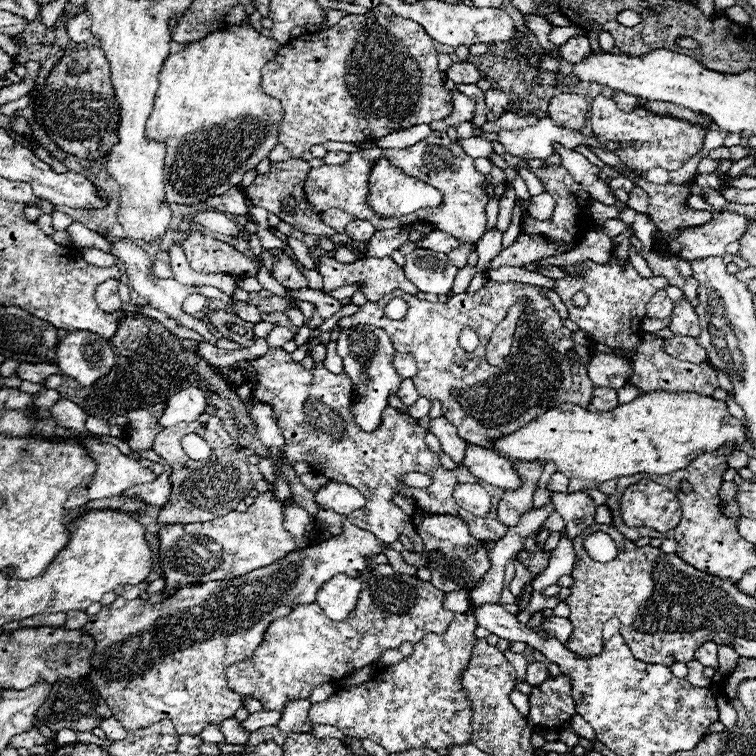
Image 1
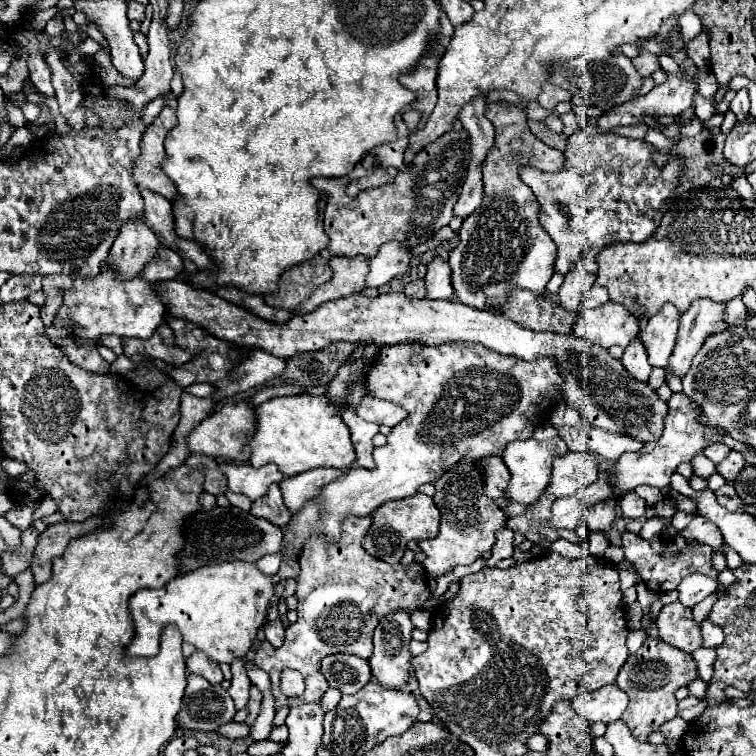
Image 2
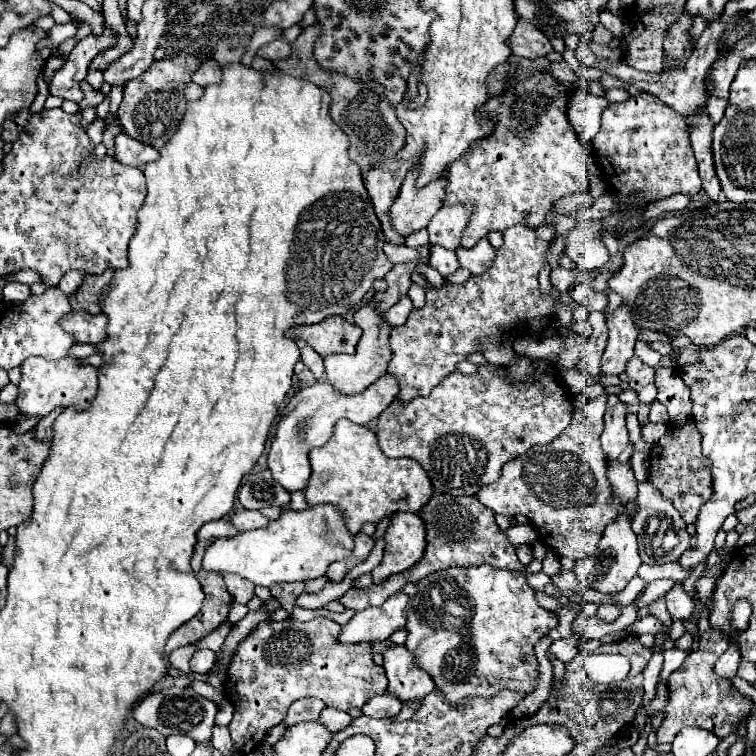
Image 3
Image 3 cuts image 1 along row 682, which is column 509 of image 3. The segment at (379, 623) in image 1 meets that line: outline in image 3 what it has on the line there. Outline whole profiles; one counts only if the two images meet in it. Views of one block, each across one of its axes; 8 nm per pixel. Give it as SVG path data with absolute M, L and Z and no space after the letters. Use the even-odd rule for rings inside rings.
M510 226L504 232L504 246L496 250L494 266L490 266L482 276L472 276L466 284L446 284L442 288L430 288L426 292L426 306L422 310L412 310L408 322L398 326L390 334L392 360L388 364L388 374L394 374L400 384L398 400L410 402L416 396L428 396L436 384L440 384L450 372L456 370L456 364L466 358L470 352L478 352L474 344L480 336L502 336L506 326L517 327L532 318L552 318L554 298L544 296L538 290L538 272L546 266L546 250L550 244L538 240L536 230L528 226Z

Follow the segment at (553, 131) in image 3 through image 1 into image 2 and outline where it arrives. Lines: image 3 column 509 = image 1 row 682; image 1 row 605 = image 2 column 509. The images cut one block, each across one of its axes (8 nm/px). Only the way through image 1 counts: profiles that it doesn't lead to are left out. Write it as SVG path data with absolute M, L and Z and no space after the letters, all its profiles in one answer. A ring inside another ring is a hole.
M490 104L486 118L496 128L496 142L482 162L484 200L464 218L458 232L460 244L450 252L448 264L452 268L454 292L462 304L478 310L502 310L514 290L544 294L556 260L556 244L538 222L538 200L534 200L534 192L520 180L518 166L528 164L538 170L558 172L564 168L566 158L560 150L546 146L530 132L522 110ZM512 152L520 152L522 156L516 158Z

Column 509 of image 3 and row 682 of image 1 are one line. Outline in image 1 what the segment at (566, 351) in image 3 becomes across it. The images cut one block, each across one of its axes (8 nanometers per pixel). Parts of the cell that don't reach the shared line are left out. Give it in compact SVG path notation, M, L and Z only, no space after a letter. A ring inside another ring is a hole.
M472 610L464 614L456 614L452 626L446 634L426 634L420 642L414 644L414 652L394 666L386 666L376 672L364 686L352 686L348 690L340 690L324 702L312 704L310 722L312 724L330 724L340 728L346 736L352 738L370 738L380 744L388 754L400 754L410 748L430 748L442 750L448 746L464 746L470 744L472 736L472 702L466 692L462 692L462 674L468 668L472 658L472 650L478 642L474 630L478 628L476 616Z

